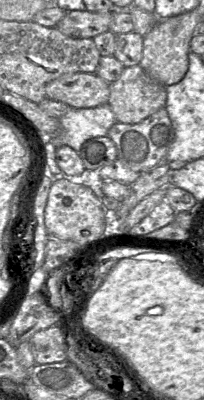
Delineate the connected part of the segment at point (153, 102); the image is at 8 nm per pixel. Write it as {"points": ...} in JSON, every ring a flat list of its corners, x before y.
{"points":[[140,65,124,67,119,79,110,84,108,104,120,123,139,123,165,107,166,100,166,86,152,79]]}

